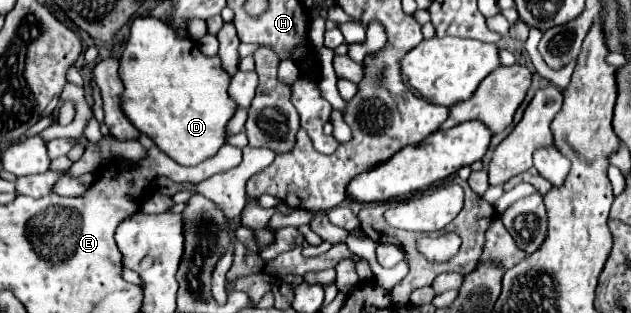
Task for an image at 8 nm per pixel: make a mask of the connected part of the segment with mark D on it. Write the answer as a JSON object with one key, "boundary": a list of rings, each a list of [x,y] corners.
{"boundary":[[[150,16],[136,18],[118,74],[124,84],[122,112],[178,164],[196,166],[224,144],[226,122],[234,116],[238,104],[230,100],[230,76],[222,70],[218,56],[204,56],[196,40],[178,36]]]}

